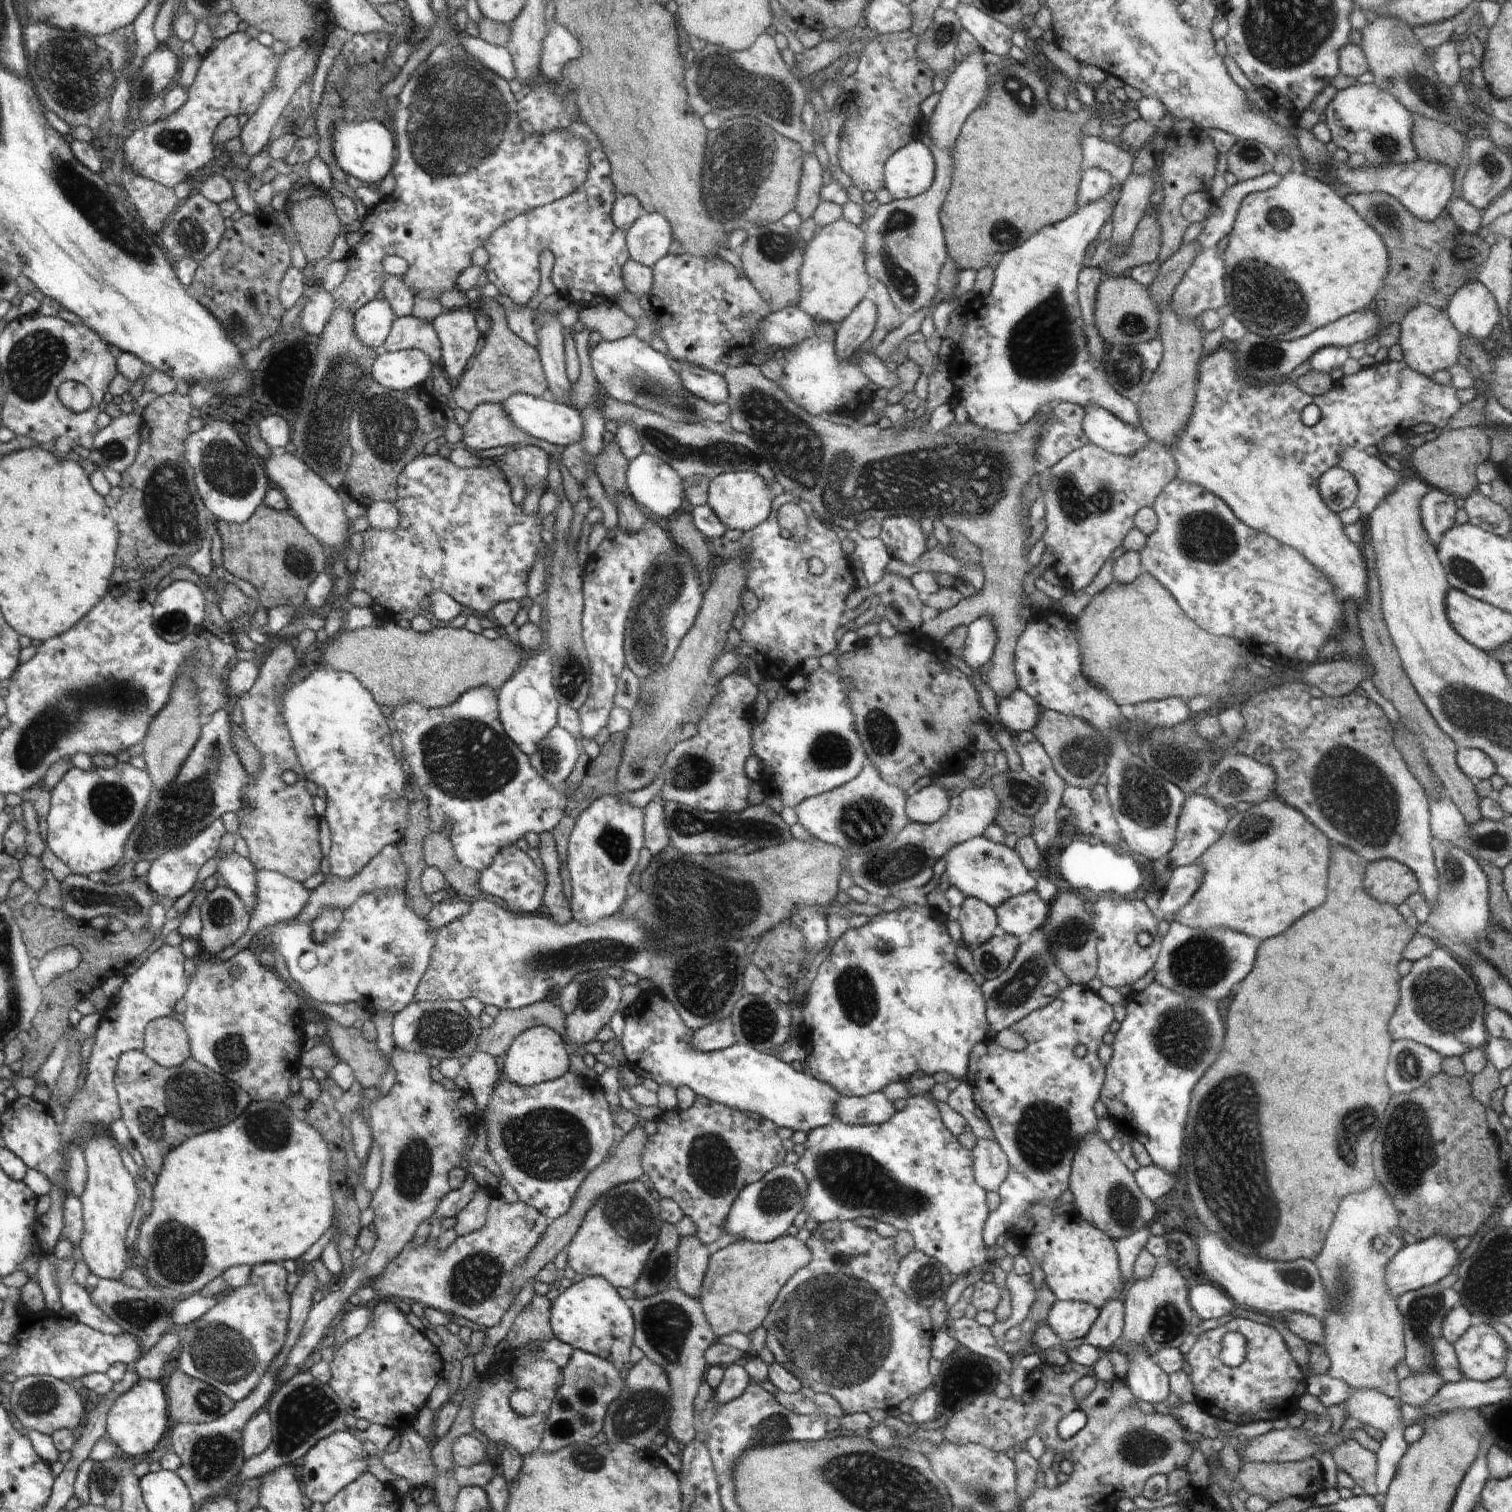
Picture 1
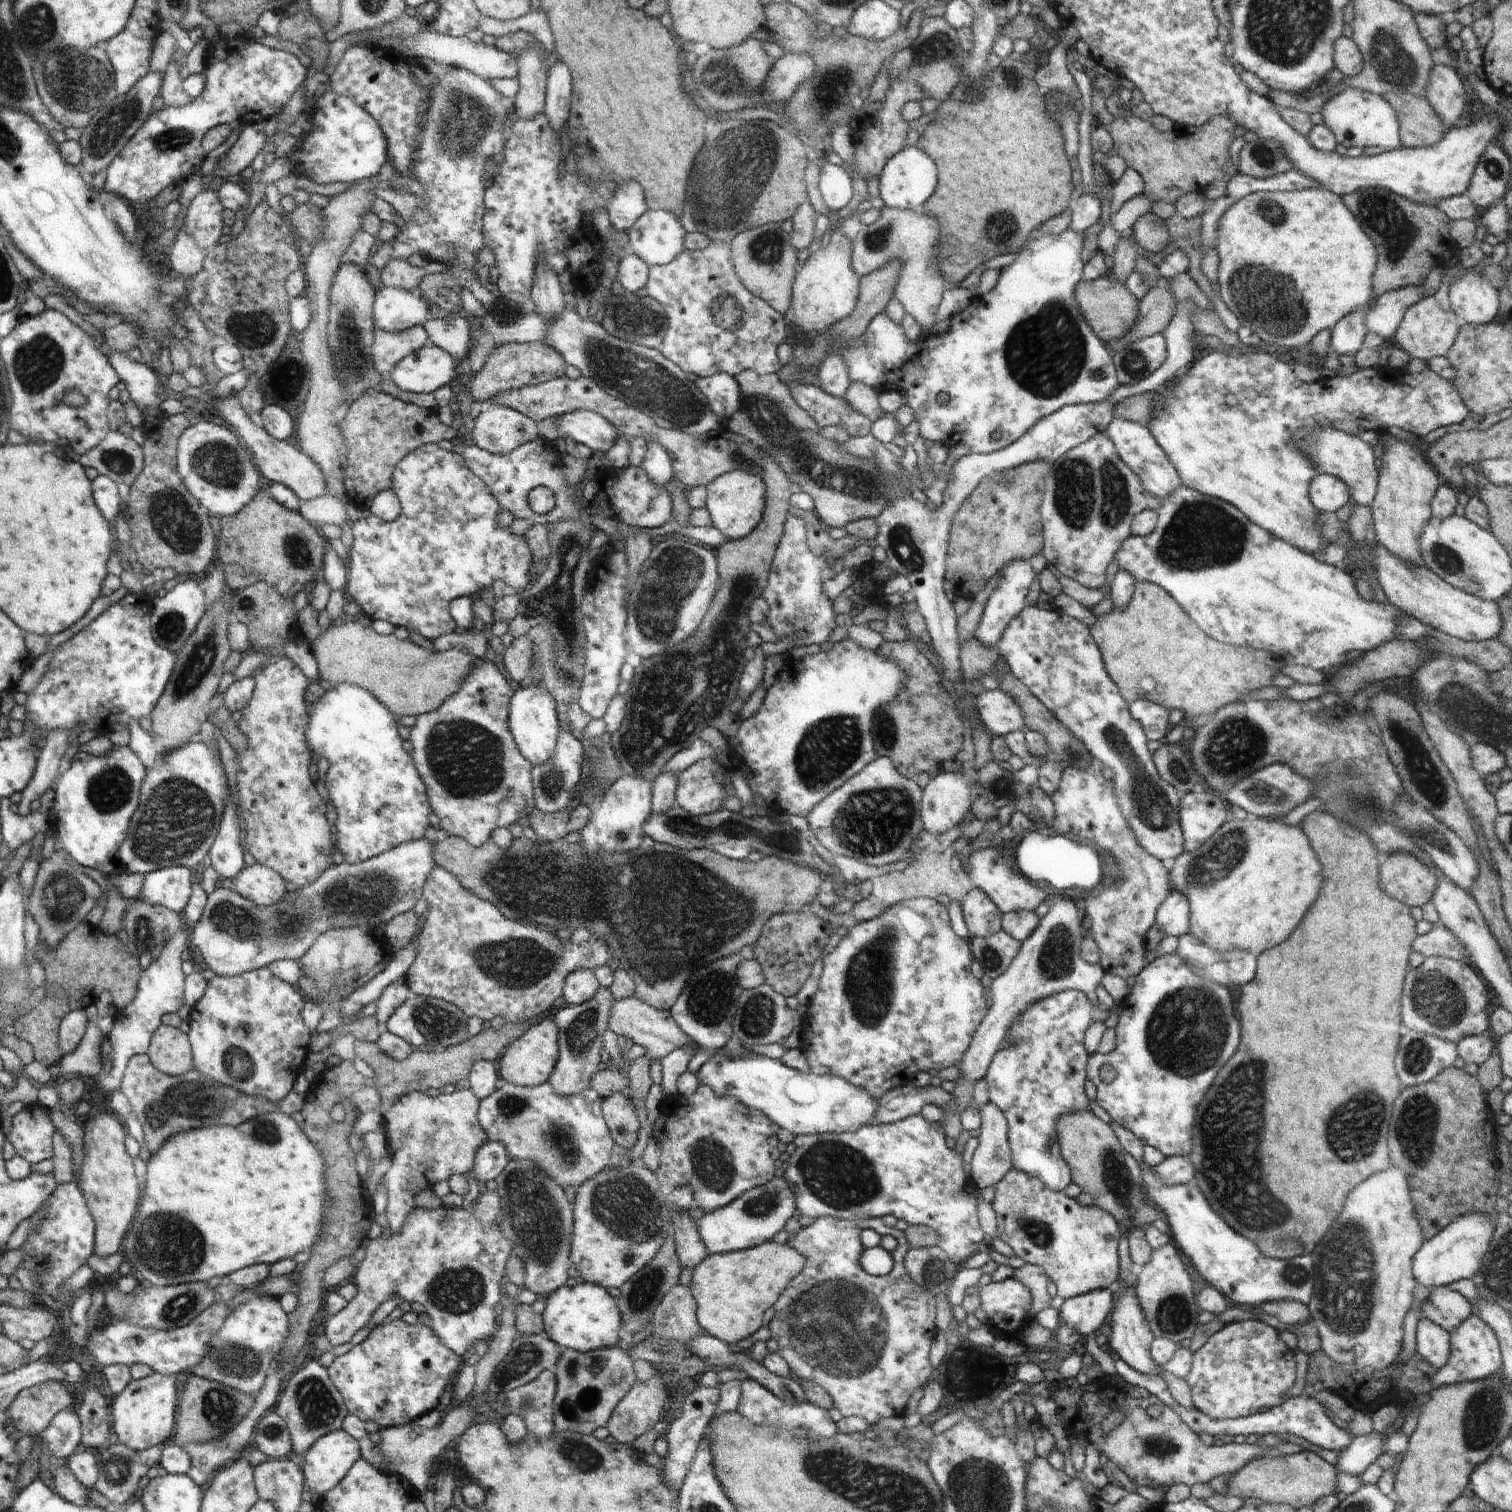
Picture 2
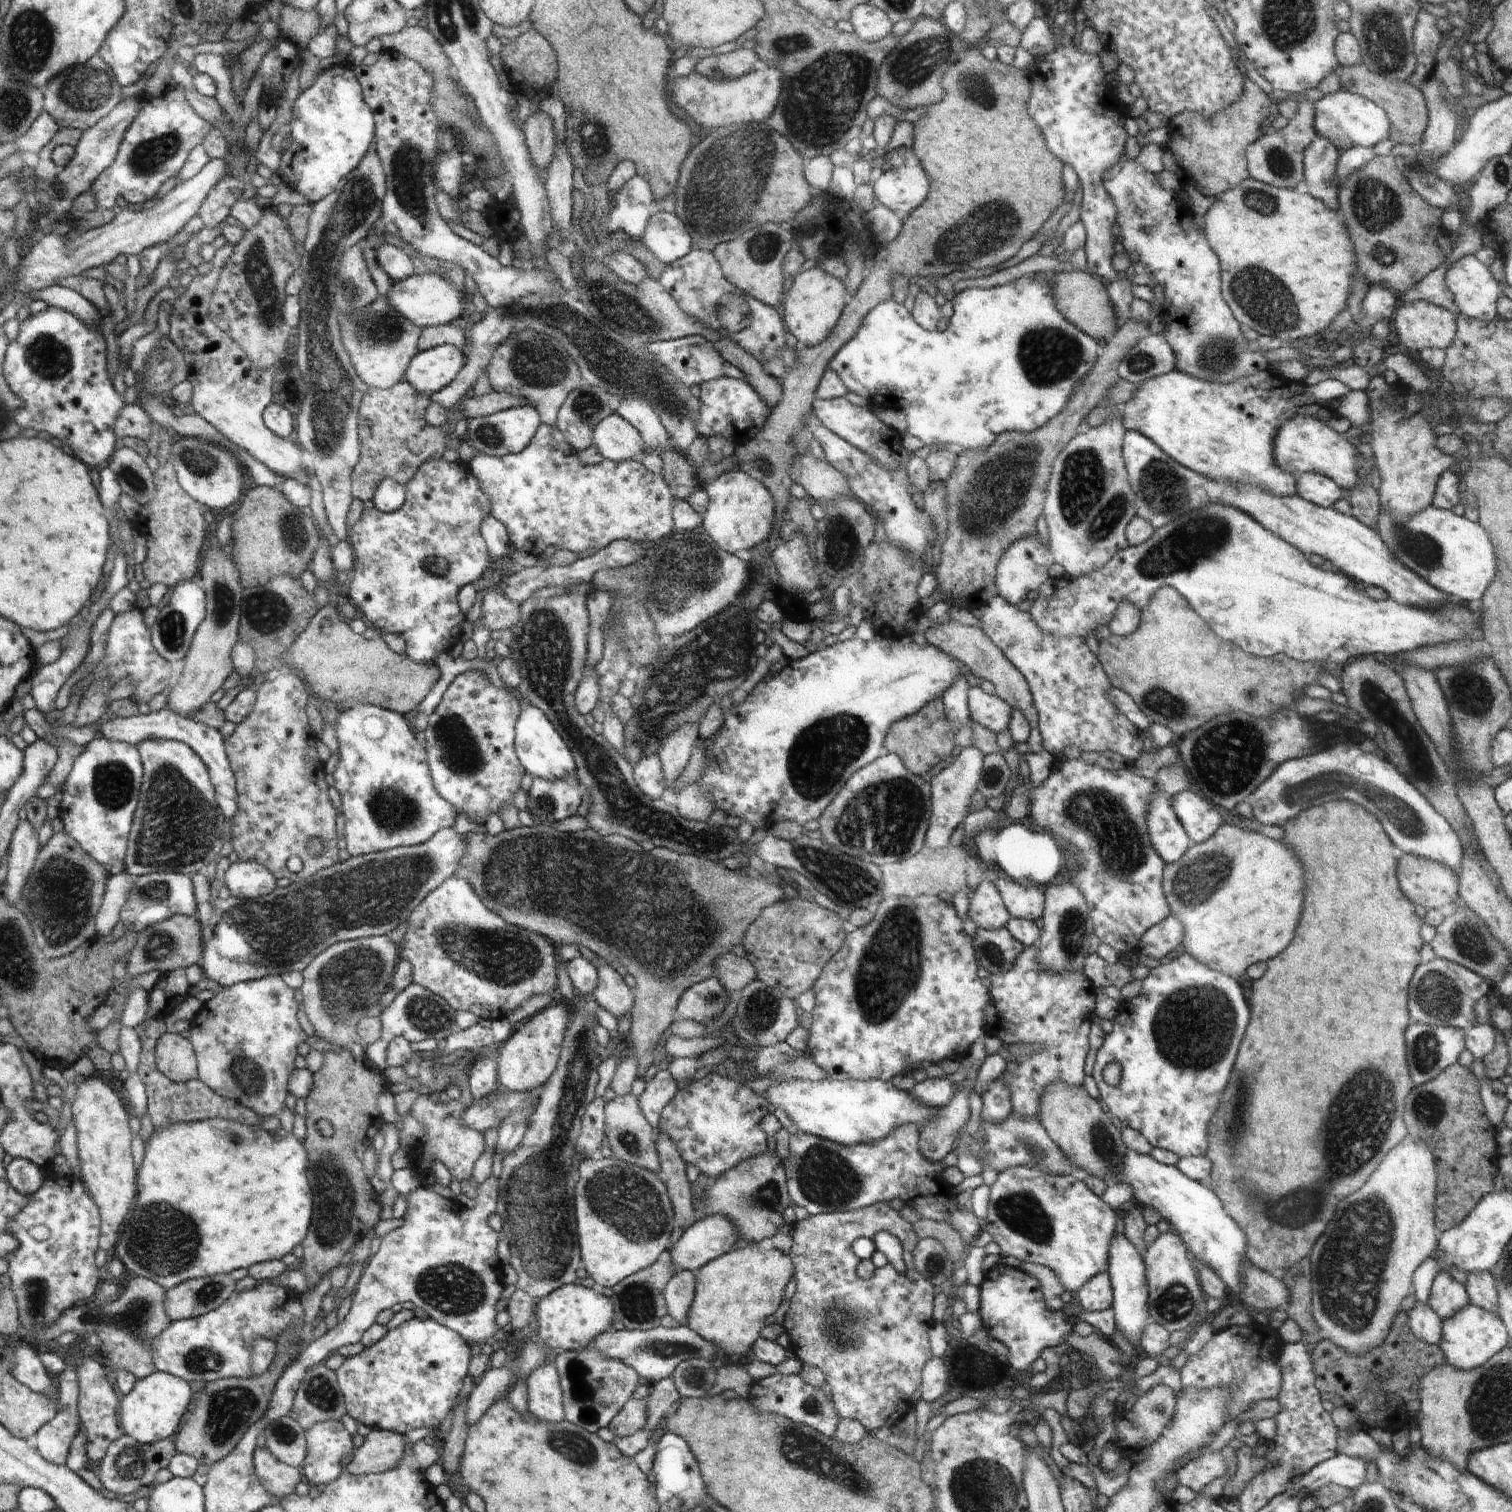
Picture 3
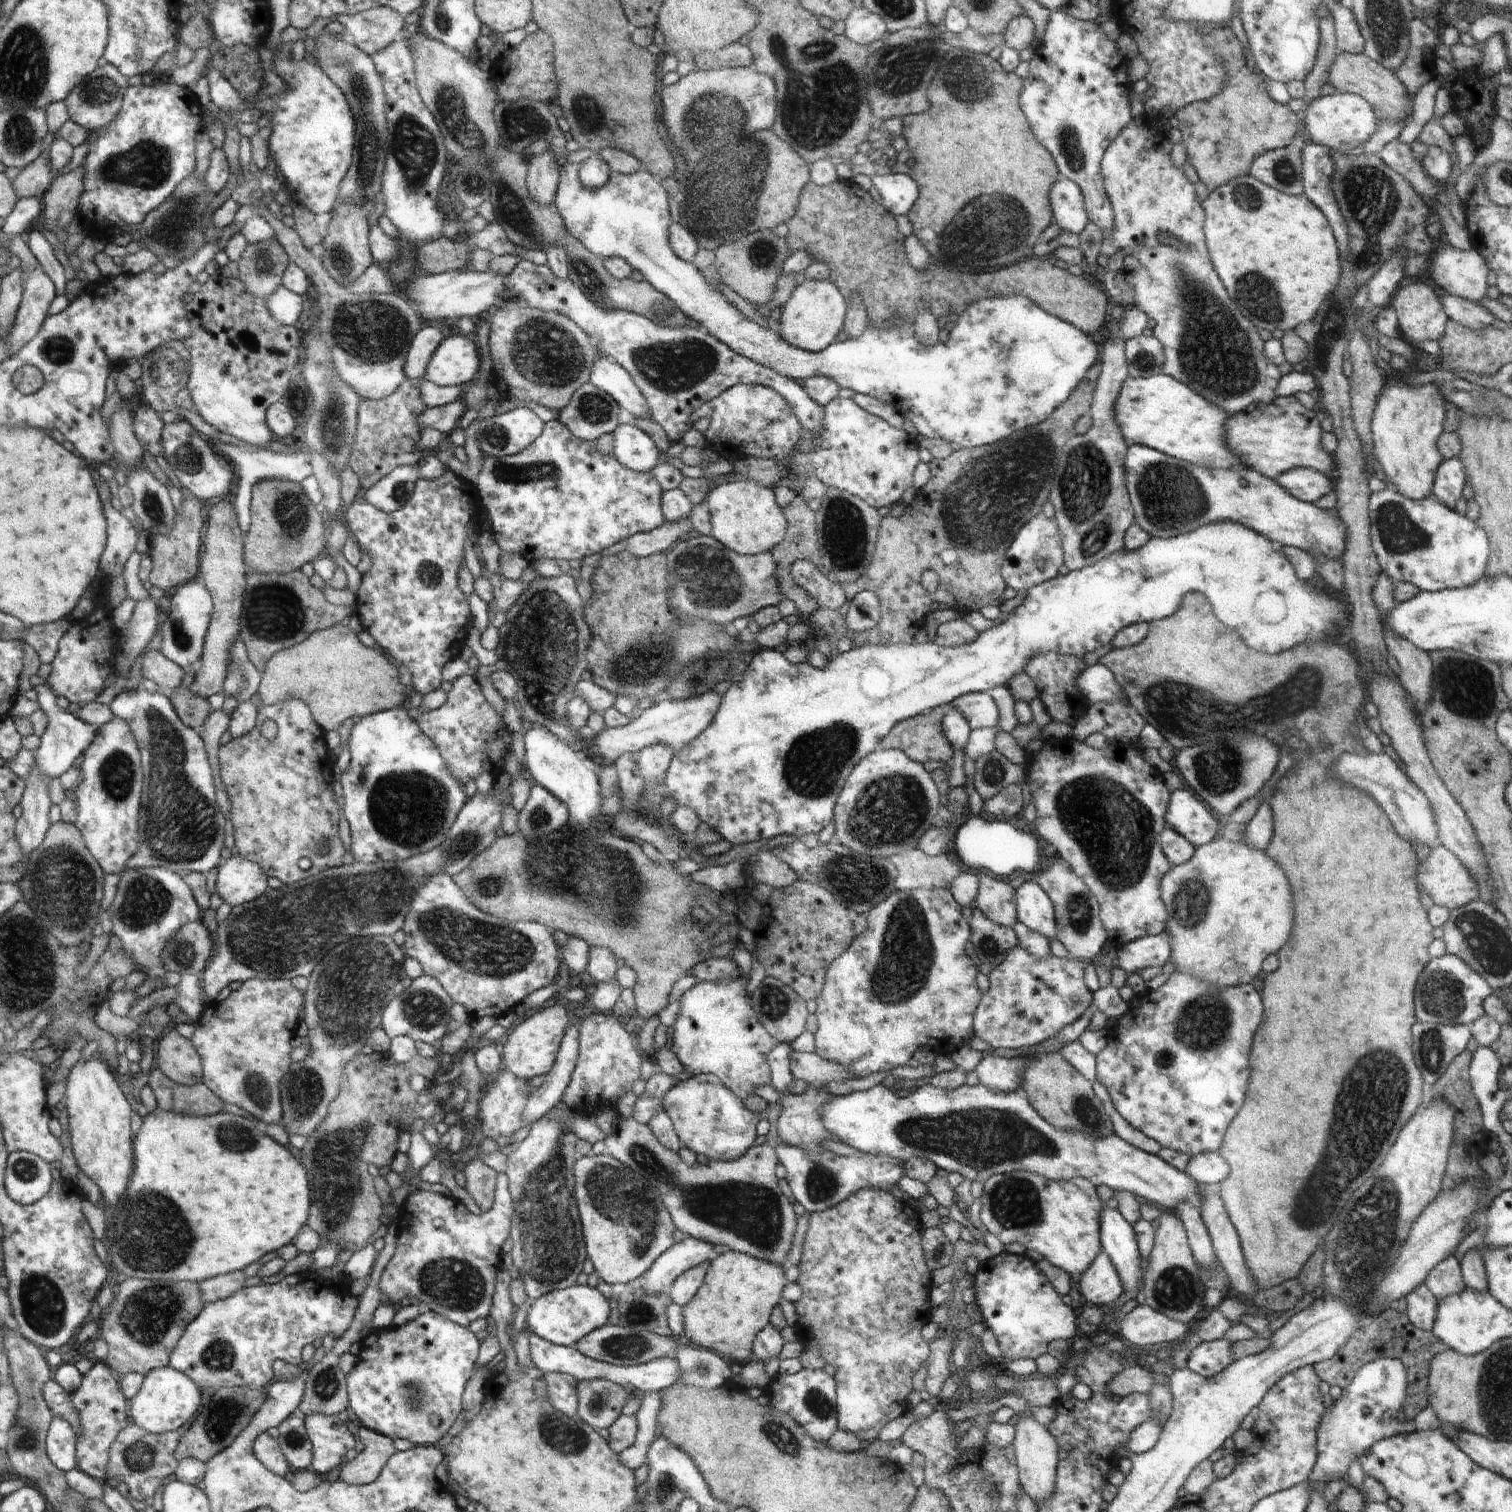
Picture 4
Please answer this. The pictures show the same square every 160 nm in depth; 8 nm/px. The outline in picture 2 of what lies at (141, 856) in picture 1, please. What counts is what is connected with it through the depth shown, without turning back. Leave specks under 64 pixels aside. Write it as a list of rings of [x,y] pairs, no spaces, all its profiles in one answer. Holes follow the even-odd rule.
[[[195,739],[169,751],[159,751],[154,764],[146,770],[146,778],[141,786],[140,804],[130,820],[128,836],[121,844],[120,855],[125,864],[125,871],[145,875],[161,868],[178,865],[190,870],[198,868],[208,856],[220,832],[221,816],[230,796],[227,783],[219,754],[216,755],[204,741]]]

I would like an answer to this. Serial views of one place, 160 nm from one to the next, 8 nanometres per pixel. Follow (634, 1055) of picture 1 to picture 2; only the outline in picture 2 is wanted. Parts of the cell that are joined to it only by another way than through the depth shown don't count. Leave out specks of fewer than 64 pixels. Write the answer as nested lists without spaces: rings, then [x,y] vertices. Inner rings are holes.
[[[746,1052],[737,1059],[728,1055],[714,1054],[697,1072],[700,1083],[711,1086],[718,1095],[734,1095],[747,1107],[761,1110],[770,1117],[779,1128],[786,1128],[798,1135],[815,1135],[818,1133],[856,1133],[865,1125],[874,1125],[877,1120],[879,1100],[862,1087],[848,1082],[845,1078],[834,1075],[817,1075],[812,1072],[798,1072],[782,1064],[780,1059],[772,1059],[765,1055]]]

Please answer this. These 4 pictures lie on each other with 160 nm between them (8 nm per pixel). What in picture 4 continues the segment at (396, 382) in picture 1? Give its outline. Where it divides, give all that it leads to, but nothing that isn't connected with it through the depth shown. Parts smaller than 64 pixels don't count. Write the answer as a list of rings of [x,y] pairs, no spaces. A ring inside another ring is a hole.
[[[465,334],[445,337],[423,378],[447,387],[464,389],[470,385],[480,368],[480,354],[474,340],[474,336]]]

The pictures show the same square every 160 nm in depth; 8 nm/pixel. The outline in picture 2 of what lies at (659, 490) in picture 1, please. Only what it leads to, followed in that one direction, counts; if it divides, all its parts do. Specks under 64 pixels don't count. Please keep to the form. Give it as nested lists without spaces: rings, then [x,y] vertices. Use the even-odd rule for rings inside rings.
[[[654,439],[647,440],[647,451],[641,466],[651,478],[653,483],[667,490],[668,483],[672,483],[672,460],[664,445]]]

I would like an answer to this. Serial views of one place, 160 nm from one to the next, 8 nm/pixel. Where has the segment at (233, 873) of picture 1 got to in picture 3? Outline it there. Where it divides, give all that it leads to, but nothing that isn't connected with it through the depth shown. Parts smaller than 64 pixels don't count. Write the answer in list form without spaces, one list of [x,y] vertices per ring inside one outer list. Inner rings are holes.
[[[167,709],[152,710],[151,713],[139,716],[116,717],[111,721],[100,723],[90,723],[82,726],[56,725],[56,730],[76,746],[86,746],[96,738],[110,738],[110,740],[122,740],[125,743],[137,745],[142,739],[148,737],[158,737],[159,739],[174,739],[186,743],[193,751],[197,752],[202,762],[209,769],[209,777],[212,779],[214,790],[216,791],[216,802],[224,816],[231,820],[238,810],[237,779],[229,765],[227,754],[225,753],[225,738],[215,727],[206,726],[204,723],[196,722],[190,717],[185,717],[176,711]]]

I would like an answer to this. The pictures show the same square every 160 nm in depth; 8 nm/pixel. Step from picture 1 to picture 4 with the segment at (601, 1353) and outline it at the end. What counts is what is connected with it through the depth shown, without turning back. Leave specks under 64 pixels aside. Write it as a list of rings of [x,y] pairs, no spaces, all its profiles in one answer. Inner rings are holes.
[[[587,1285],[569,1286],[556,1289],[532,1301],[527,1315],[528,1332],[548,1342],[572,1347],[593,1330],[600,1329],[608,1322],[611,1306],[596,1287]]]

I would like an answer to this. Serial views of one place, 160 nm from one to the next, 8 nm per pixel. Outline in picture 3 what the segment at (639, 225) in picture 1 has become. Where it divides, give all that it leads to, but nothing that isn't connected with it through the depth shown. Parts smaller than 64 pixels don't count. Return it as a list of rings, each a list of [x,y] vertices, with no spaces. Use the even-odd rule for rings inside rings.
[[[657,211],[642,236],[643,245],[664,264],[671,264],[691,251],[691,236],[677,213]]]

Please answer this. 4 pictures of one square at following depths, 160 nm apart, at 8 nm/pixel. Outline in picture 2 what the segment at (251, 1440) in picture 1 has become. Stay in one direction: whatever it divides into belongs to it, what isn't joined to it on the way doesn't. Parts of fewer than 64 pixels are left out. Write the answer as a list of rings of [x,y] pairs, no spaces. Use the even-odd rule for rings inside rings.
[[[278,1413],[266,1414],[256,1423],[252,1446],[270,1459],[296,1459],[287,1423]]]

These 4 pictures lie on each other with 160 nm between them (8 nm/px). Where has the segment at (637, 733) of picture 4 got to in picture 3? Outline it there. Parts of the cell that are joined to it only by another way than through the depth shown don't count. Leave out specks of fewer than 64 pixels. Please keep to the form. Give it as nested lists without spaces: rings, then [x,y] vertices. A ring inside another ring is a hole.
[[[687,722],[679,726],[669,737],[661,741],[657,755],[663,762],[666,789],[673,790],[673,783],[686,768],[692,756],[694,742],[700,739],[699,722]]]

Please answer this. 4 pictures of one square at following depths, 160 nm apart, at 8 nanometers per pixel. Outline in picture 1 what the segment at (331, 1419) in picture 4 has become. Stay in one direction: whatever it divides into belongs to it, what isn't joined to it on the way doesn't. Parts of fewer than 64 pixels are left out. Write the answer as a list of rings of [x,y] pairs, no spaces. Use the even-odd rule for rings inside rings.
[[[338,1431],[319,1440],[298,1464],[297,1478],[302,1483],[303,1493],[312,1502],[326,1504],[333,1500],[345,1486],[369,1470],[369,1452],[364,1443],[350,1431]]]

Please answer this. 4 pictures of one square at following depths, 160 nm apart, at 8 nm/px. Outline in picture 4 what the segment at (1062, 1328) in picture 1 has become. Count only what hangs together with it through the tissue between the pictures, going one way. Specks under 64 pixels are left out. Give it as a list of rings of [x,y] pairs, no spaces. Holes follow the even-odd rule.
[[[1102,1250],[1086,1269],[1079,1282],[1079,1292],[1094,1306],[1107,1309],[1125,1292],[1119,1272]]]

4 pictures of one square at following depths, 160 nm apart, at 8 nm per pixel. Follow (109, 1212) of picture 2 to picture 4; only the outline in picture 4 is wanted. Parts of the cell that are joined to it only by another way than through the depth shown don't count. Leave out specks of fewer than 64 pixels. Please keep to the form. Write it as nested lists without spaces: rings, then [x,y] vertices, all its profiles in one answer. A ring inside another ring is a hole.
[[[98,1055],[88,1060],[80,1059],[69,1072],[65,1080],[65,1108],[68,1112],[68,1126],[71,1134],[72,1152],[80,1172],[86,1174],[99,1186],[104,1202],[114,1206],[126,1190],[128,1180],[133,1174],[135,1156],[132,1156],[132,1132],[130,1132],[130,1114],[132,1108],[122,1094],[112,1070],[108,1064],[98,1060]]]

